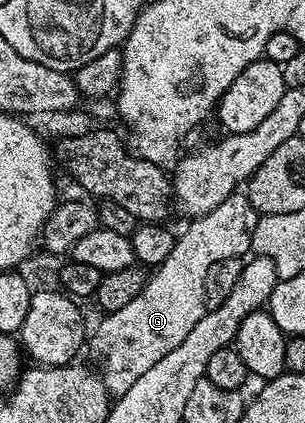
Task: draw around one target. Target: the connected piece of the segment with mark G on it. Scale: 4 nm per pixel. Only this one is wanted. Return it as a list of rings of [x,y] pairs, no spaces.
[[[243,193],[229,195],[211,213],[200,215],[183,233],[174,240],[171,254],[161,267],[146,280],[145,287],[132,298],[122,309],[108,312],[89,337],[89,345],[99,355],[103,363],[101,370],[102,383],[106,391],[117,398],[135,385],[167,353],[181,345],[191,330],[205,316],[205,278],[211,265],[218,261],[242,258],[251,250],[251,239],[254,237],[255,225],[258,221],[257,211],[249,203],[248,196]]]

